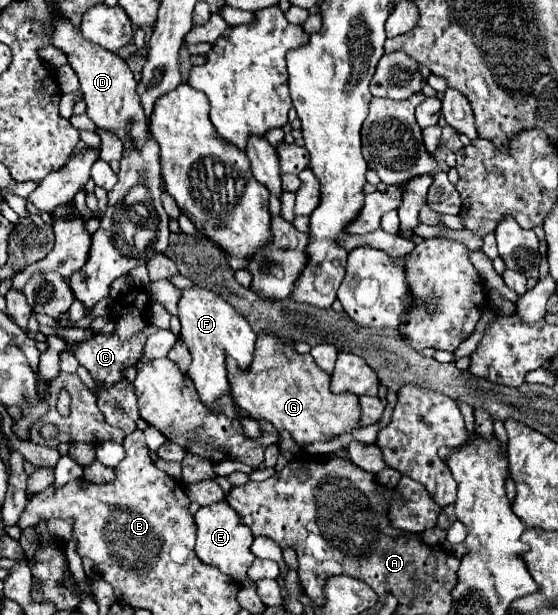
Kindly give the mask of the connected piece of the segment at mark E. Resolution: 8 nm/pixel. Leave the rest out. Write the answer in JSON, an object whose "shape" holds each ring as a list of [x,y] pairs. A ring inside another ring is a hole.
{"shape":[[[226,502],[202,506],[194,514],[194,524],[198,526],[196,528],[196,546],[194,546],[196,556],[204,564],[218,568],[226,576],[232,576],[236,582],[244,582],[246,570],[250,568],[250,564],[254,560],[254,554],[250,552],[250,544],[254,542],[254,536],[252,536],[252,532],[248,532],[248,528],[244,528],[244,524],[240,524],[240,516],[236,516],[236,510],[232,510]]]}

